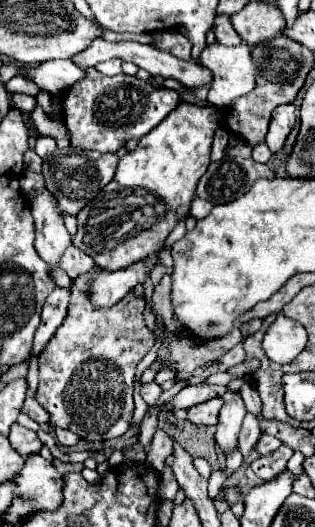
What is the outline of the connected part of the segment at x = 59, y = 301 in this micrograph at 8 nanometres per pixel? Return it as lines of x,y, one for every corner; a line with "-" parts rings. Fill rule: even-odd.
55,288
51,296
45,300
43,312
41,312
41,324
35,332
33,348
27,360
33,356
39,356
39,352
43,352
43,348
47,346
49,338
53,338
57,328
63,324
67,316
67,308
69,308
69,298
71,298
71,288

